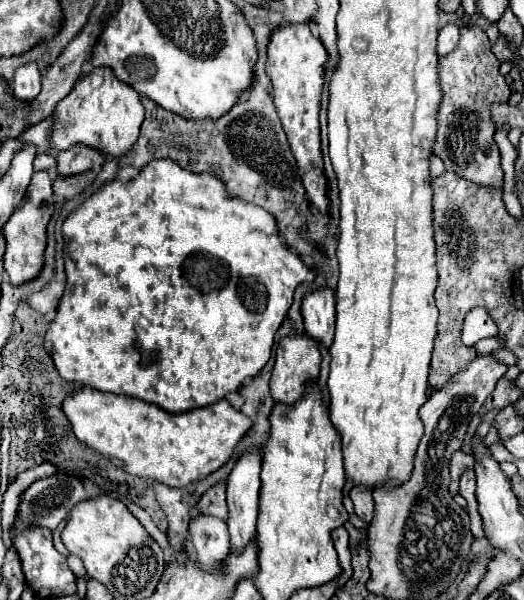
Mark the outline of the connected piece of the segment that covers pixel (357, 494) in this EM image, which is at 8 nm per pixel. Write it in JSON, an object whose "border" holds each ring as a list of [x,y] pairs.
{"border":[[[351,489],[349,493],[353,505],[355,505],[355,513],[359,519],[363,519],[365,523],[371,523],[373,515],[375,515],[375,503],[371,497],[371,489]]]}

